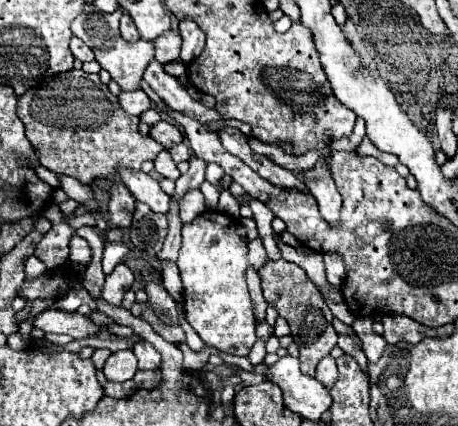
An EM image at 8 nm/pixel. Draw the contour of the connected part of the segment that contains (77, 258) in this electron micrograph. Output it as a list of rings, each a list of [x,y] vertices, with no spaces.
[[[74,234],[70,238],[70,260],[74,264],[80,264],[80,266],[88,266],[90,260],[92,260],[90,244],[82,236],[78,236],[78,234]]]

